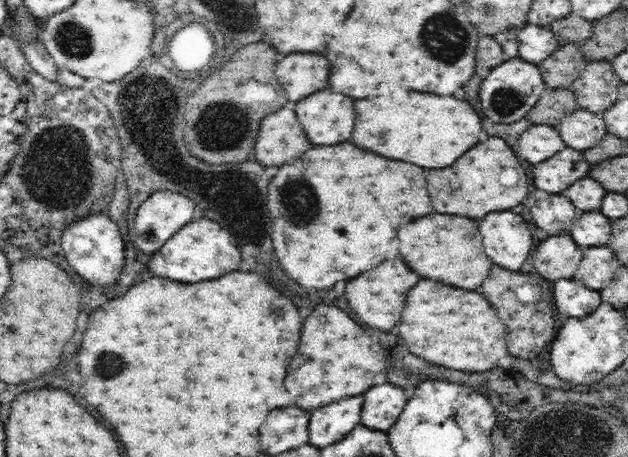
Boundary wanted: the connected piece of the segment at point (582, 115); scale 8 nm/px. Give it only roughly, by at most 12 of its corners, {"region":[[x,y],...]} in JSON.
{"region":[[583,108],[558,130],[566,145],[592,148],[607,133],[604,113]]}

